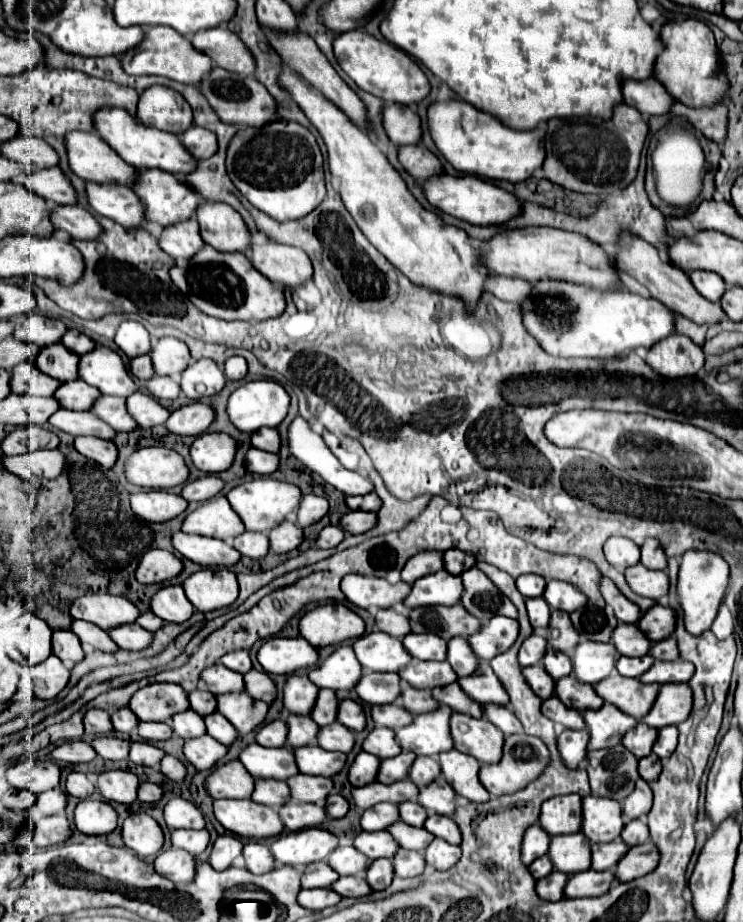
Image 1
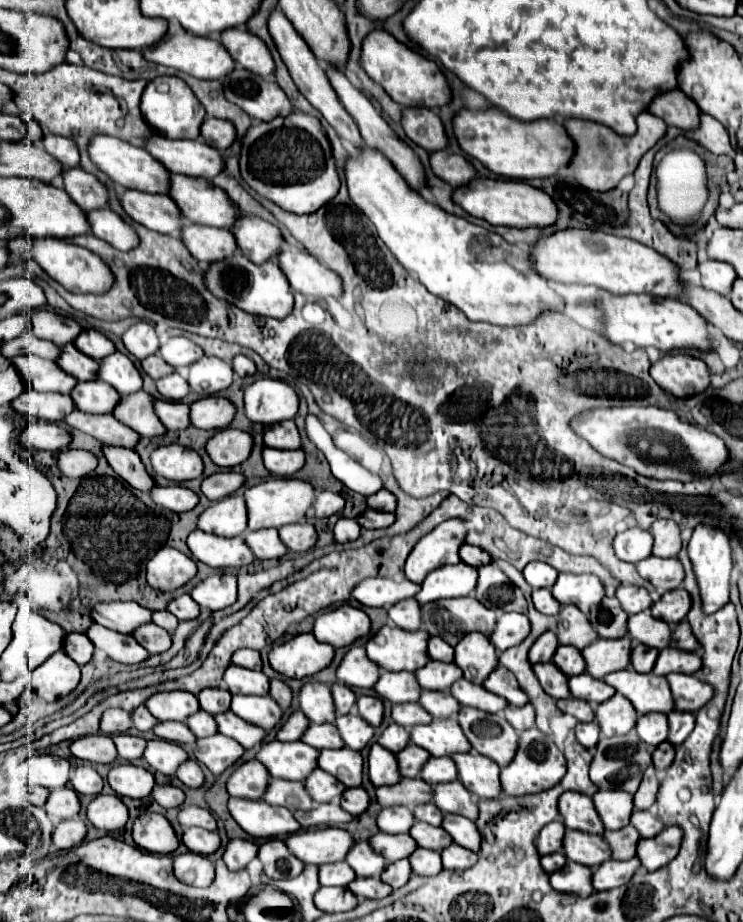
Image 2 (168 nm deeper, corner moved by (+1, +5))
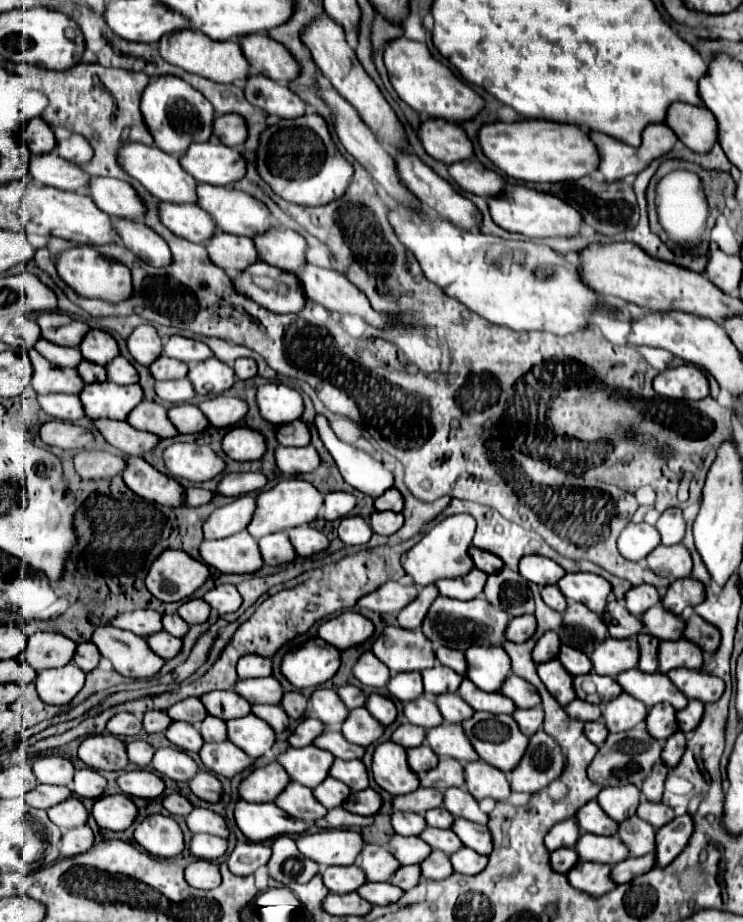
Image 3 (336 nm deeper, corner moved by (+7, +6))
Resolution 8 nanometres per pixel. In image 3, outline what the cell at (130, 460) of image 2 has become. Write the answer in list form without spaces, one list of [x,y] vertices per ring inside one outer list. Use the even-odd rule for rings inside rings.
[[[128,457],[128,467],[122,477],[136,495],[148,501],[168,507],[184,507],[184,487],[176,479],[156,471],[142,457]]]

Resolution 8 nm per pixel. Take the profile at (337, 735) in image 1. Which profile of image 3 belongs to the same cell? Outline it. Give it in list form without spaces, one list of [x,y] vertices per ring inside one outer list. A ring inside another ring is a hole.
[[[366,707],[360,709],[352,709],[348,719],[342,725],[342,735],[356,745],[368,747],[374,741],[378,741],[384,733],[384,725],[380,725],[380,721],[376,721]]]

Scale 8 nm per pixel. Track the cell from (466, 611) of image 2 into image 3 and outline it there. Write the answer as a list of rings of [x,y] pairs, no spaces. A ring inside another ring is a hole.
[[[438,597],[424,623],[422,631],[434,645],[446,645],[452,649],[468,649],[468,645],[502,645],[504,629],[508,627],[510,615],[504,611],[494,609],[484,597],[476,597],[470,601],[460,601],[452,597]]]

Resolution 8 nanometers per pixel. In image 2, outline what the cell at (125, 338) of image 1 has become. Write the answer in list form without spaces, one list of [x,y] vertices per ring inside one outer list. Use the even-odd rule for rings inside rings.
[[[136,322],[132,324],[124,334],[122,342],[130,354],[134,354],[138,360],[158,352],[158,336],[154,332],[154,326],[148,322]]]

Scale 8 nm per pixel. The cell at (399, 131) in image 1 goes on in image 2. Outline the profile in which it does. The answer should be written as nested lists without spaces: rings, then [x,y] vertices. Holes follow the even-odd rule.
[[[404,108],[402,128],[406,136],[428,152],[446,148],[446,132],[436,112],[430,108]]]

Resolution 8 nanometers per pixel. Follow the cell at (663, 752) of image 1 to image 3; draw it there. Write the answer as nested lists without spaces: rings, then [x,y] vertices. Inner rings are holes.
[[[690,701],[682,711],[678,711],[678,725],[680,731],[688,733],[692,729],[696,729],[696,725],[700,725],[700,717],[704,715],[704,703],[702,701]]]

